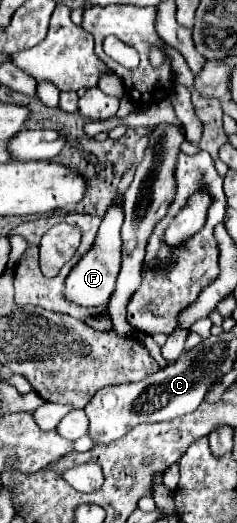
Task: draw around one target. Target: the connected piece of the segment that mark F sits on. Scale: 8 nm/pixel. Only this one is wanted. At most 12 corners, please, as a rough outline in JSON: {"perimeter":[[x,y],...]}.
{"perimeter":[[122,204],[66,278],[66,298],[108,304],[120,272]]}

